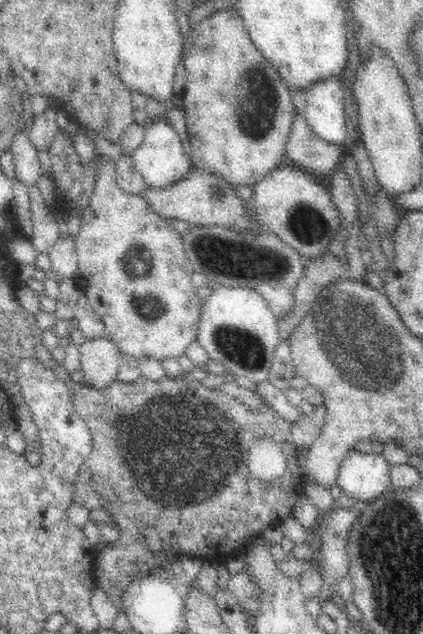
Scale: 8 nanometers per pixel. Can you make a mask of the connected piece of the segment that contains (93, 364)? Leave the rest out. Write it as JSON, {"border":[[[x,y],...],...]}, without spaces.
{"border":[[[111,339],[86,340],[80,347],[82,372],[90,380],[90,389],[107,389],[116,382],[121,354]]]}

